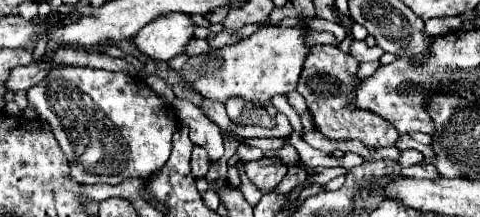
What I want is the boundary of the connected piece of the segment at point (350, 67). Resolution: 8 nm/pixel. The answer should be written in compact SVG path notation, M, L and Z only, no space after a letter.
M315 45L309 53L309 59L305 59L305 67L301 71L297 91L305 97L307 107L313 115L315 127L331 141L361 141L367 147L393 147L399 139L397 129L375 115L373 111L365 109L353 109L349 103L355 97L357 87L361 85L361 79L357 77L359 61L351 53L343 53L339 47L333 45Z

